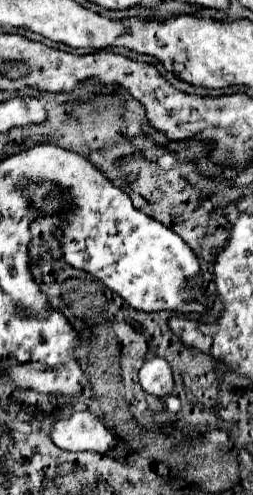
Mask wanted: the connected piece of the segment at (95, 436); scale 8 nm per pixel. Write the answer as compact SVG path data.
M90 411L60 417L50 429L50 439L66 451L108 453L116 445L114 435L100 423L98 415Z

